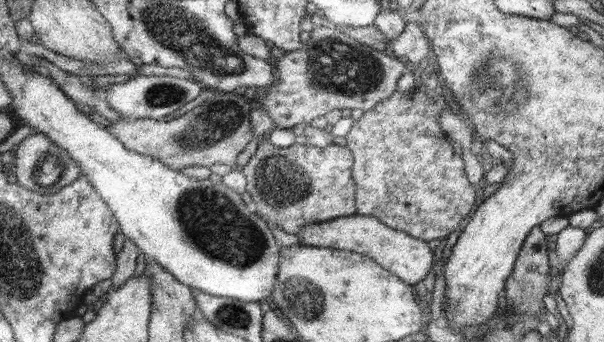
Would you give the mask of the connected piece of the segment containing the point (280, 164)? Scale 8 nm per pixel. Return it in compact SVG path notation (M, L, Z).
M267 139L258 143L255 152L240 171L245 178L245 191L251 197L256 213L270 227L279 227L297 235L306 224L335 220L358 212L355 205L355 181L351 177L354 155L346 146L334 144L317 148L310 144L292 144L279 148Z

